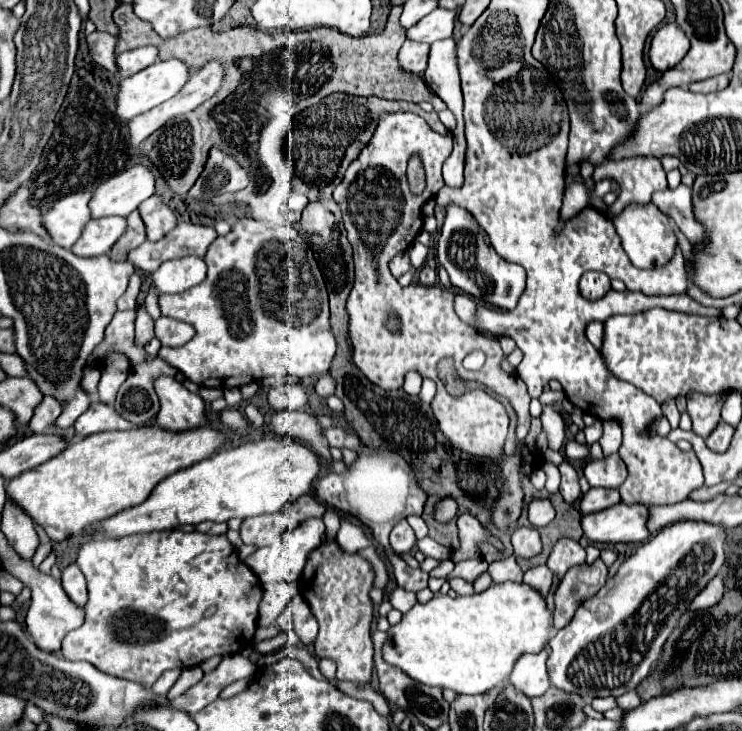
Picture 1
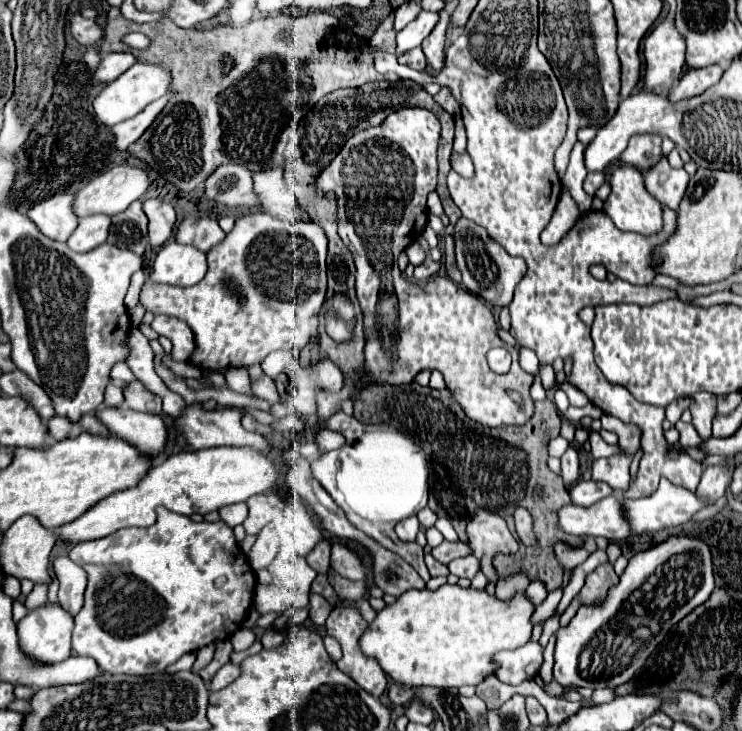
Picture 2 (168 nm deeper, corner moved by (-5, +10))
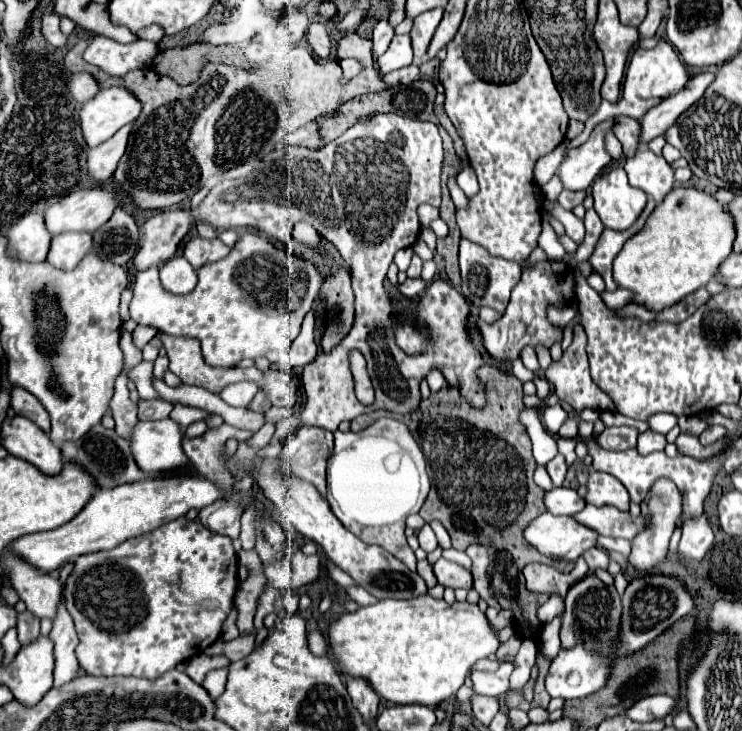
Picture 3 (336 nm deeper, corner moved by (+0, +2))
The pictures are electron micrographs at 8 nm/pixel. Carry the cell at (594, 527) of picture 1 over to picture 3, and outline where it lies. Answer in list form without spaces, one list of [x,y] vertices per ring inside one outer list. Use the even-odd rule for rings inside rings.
[[[549,512],[531,520],[523,536],[537,552],[543,552],[543,556],[559,560],[577,560],[597,544],[597,532],[577,524],[577,520],[569,516],[553,516]]]

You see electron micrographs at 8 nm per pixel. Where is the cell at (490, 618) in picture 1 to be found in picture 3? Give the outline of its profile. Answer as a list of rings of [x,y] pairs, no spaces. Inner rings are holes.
[[[429,594],[411,598],[411,600],[395,600],[385,598],[373,606],[359,608],[357,612],[343,614],[327,628],[327,642],[331,656],[337,660],[337,666],[343,676],[365,678],[371,688],[379,694],[379,698],[391,704],[425,704],[437,706],[447,700],[461,688],[469,668],[499,648],[497,634],[489,628],[485,614],[469,602],[455,602],[449,606],[445,600],[435,600]]]

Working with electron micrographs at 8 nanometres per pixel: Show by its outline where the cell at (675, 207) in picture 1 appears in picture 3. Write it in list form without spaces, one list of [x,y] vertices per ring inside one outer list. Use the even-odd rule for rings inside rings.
[[[639,148],[635,156],[627,158],[625,172],[629,176],[629,184],[641,188],[657,204],[667,196],[675,182],[673,168],[667,164],[667,160],[653,154],[649,148]]]

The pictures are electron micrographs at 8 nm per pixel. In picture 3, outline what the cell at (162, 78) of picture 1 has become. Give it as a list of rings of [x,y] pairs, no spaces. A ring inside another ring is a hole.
[[[125,88],[99,90],[79,112],[85,146],[95,148],[109,140],[119,128],[131,124],[141,112],[141,102]]]

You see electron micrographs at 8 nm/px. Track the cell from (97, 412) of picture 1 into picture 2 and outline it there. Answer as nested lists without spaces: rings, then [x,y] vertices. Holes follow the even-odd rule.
[[[106,406],[96,410],[94,414],[98,420],[102,420],[102,424],[106,424],[106,428],[112,434],[138,446],[140,452],[148,452],[152,456],[164,452],[168,432],[162,416],[142,414],[130,408],[106,408]]]

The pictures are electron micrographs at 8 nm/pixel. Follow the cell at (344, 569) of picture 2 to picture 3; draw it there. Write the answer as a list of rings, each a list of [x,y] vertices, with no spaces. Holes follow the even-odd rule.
[[[301,550],[291,554],[291,576],[295,582],[295,590],[303,584],[313,584],[321,574],[321,560],[319,556],[307,556]]]

